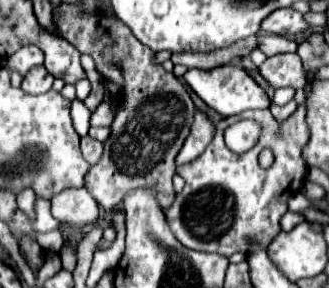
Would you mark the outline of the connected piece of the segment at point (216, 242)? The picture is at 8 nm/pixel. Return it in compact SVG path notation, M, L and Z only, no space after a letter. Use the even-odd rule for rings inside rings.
M301 105L289 119L279 123L273 119L269 109L243 111L235 117L227 117L217 123L217 133L209 143L207 151L195 161L177 167L177 173L185 179L183 191L177 195L173 205L165 211L173 235L189 249L209 251L231 257L237 251L249 253L253 245L267 247L281 231L279 219L287 211L287 197L299 193L307 165L301 159L301 147L309 139L305 123L305 105ZM241 119L253 119L261 125L261 137L251 151L233 153L223 141L223 131ZM263 147L271 147L275 161L263 169L257 161Z

